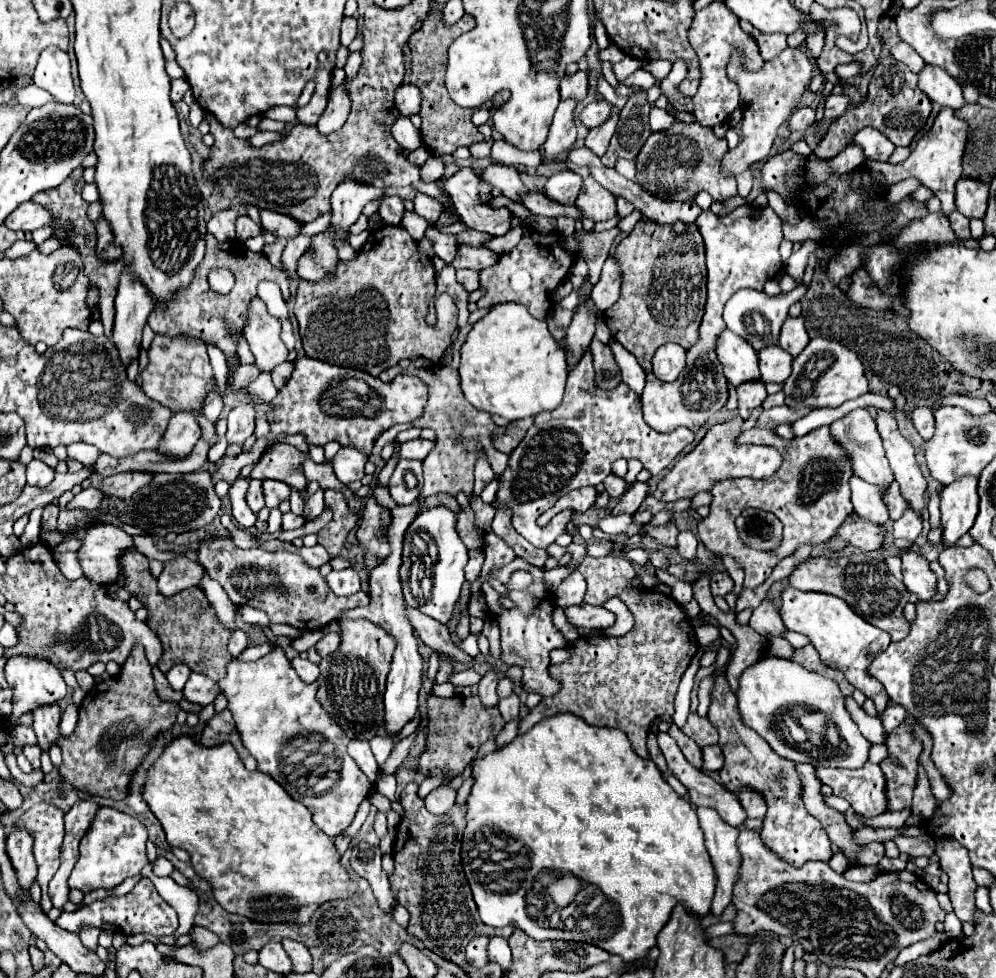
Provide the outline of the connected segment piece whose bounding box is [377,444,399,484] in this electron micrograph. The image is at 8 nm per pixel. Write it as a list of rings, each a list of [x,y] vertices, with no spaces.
[[[395,444],[395,454],[393,454],[393,458],[385,464],[385,468],[379,472],[377,482],[381,482],[381,484],[387,484],[387,482],[389,482],[389,476],[393,474],[393,468],[395,468],[395,464],[397,464],[397,448],[399,448],[399,444]]]

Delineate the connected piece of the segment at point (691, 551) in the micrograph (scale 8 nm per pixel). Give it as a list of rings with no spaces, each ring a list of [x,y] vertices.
[[[679,532],[677,536],[677,552],[683,560],[697,560],[697,538],[693,532]]]

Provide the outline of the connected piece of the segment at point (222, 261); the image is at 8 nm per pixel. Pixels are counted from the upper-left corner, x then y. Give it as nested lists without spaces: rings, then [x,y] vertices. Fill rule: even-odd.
[[[207,234],[205,240],[207,240],[207,254],[205,254],[205,260],[197,268],[197,276],[193,278],[193,284],[189,288],[185,288],[185,292],[181,292],[181,296],[177,296],[177,300],[173,300],[173,304],[169,304],[169,308],[165,308],[165,312],[151,312],[149,326],[153,328],[155,334],[163,334],[163,336],[171,336],[171,338],[183,334],[193,340],[203,340],[207,346],[217,346],[223,350],[227,364],[231,366],[237,360],[237,338],[231,338],[231,332],[243,332],[249,302],[251,302],[251,298],[257,296],[257,284],[261,280],[275,282],[281,288],[283,298],[287,300],[291,294],[289,292],[289,278],[281,270],[273,268],[265,254],[255,254],[255,252],[247,250],[245,244],[241,250],[241,246],[235,240],[219,242],[211,234]],[[217,266],[229,268],[235,274],[235,280],[237,280],[235,288],[227,296],[213,294],[209,290],[207,272]]]

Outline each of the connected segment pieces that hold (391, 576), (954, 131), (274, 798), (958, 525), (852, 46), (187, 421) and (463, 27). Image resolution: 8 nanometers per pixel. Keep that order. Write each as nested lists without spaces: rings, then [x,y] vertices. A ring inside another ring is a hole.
[[[417,500],[415,504],[407,506],[407,508],[391,508],[391,522],[387,526],[387,542],[391,546],[391,554],[385,558],[385,564],[377,566],[371,572],[369,578],[369,586],[373,590],[373,598],[371,604],[364,607],[353,608],[349,612],[345,612],[343,618],[367,618],[373,624],[381,626],[385,632],[389,632],[395,642],[395,654],[393,654],[393,662],[391,662],[391,672],[387,674],[387,688],[385,688],[385,728],[389,730],[387,736],[397,740],[401,728],[415,716],[417,712],[417,696],[423,684],[423,658],[417,650],[417,636],[413,626],[409,624],[407,612],[405,612],[405,600],[401,594],[401,582],[399,582],[399,566],[401,566],[401,552],[403,552],[403,538],[407,528],[411,526],[411,522],[419,516],[421,512],[421,500]]]
[[[941,108],[939,116],[935,118],[933,128],[917,142],[909,158],[897,166],[891,166],[887,162],[865,162],[871,170],[881,172],[887,178],[887,184],[901,182],[905,178],[917,178],[925,188],[933,192],[941,200],[941,212],[949,216],[955,210],[955,184],[961,178],[961,160],[963,160],[963,150],[965,150],[965,140],[967,140],[967,124],[963,120],[957,120],[955,112],[949,112],[947,108]]]
[[[189,736],[175,738],[149,770],[143,798],[161,822],[167,842],[189,852],[193,870],[211,884],[213,898],[225,912],[265,924],[307,924],[321,904],[351,898],[357,892],[357,884],[341,864],[333,838],[321,832],[313,824],[309,810],[293,800],[273,778],[257,770],[247,772],[231,744],[205,748]]]
[[[963,476],[949,484],[941,492],[941,524],[943,524],[943,544],[953,546],[965,532],[971,530],[975,516],[979,512],[977,478]]]
[[[865,26],[861,28],[857,40],[850,40],[844,36],[840,36],[836,40],[836,44],[839,48],[845,50],[845,52],[849,52],[849,54],[861,52],[861,50],[867,46],[867,28],[865,28]]]
[[[193,412],[173,414],[169,420],[169,426],[157,446],[157,452],[165,454],[169,458],[177,458],[177,460],[187,458],[193,452],[199,436],[201,436],[201,428],[199,428]]]
[[[433,6],[429,18],[425,20],[425,26],[421,26],[421,30],[417,30],[413,34],[413,40],[409,40],[409,48],[411,48],[411,84],[415,84],[421,94],[423,94],[423,104],[421,104],[421,138],[425,142],[425,148],[433,154],[433,156],[449,156],[453,154],[459,146],[471,146],[475,142],[483,140],[483,134],[479,134],[477,126],[473,126],[471,116],[473,110],[467,108],[457,108],[457,104],[453,104],[453,100],[449,100],[447,88],[445,88],[445,68],[447,68],[447,48],[449,44],[459,38],[463,32],[471,30],[475,26],[475,18],[465,14],[463,20],[459,20],[457,24],[449,26],[445,24],[443,16],[441,16],[441,8]]]

